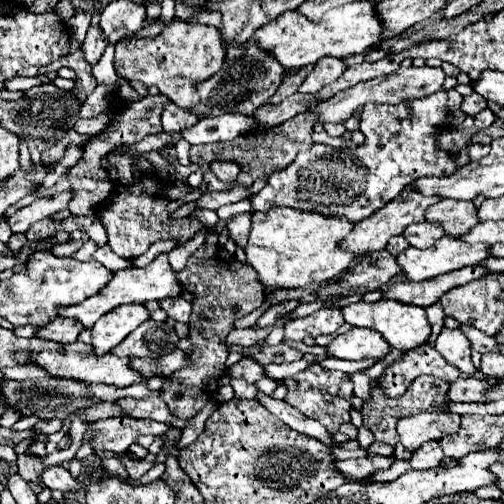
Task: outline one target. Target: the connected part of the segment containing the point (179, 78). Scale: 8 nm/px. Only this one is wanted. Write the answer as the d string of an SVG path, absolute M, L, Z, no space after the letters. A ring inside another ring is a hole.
M173 17L153 39L125 37L115 45L115 71L127 81L141 81L145 87L159 87L177 107L197 105L191 81L211 77L225 61L225 47L217 27L185 23Z

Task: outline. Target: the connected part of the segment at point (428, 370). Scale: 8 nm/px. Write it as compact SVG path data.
M421 345L405 353L405 357L381 375L381 383L389 397L399 397L421 375L433 375L443 381L457 381L461 371L449 365L431 345Z

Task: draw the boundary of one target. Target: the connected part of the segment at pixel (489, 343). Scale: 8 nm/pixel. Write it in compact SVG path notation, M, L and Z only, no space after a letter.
M461 325L459 329L461 329L461 331L467 335L467 339L471 341L471 349L473 349L473 351L479 351L479 353L497 351L497 341L495 341L495 337L489 337L489 335L485 335L483 331L479 331L479 329L475 329L475 327L467 327L467 325Z

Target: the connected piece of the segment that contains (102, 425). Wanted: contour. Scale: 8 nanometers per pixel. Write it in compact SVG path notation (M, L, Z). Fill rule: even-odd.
M111 417L97 423L91 423L85 433L85 441L95 437L95 447L103 451L113 451L115 455L127 453L129 445L137 443L141 435L165 435L171 427L153 419L135 419L135 417Z

